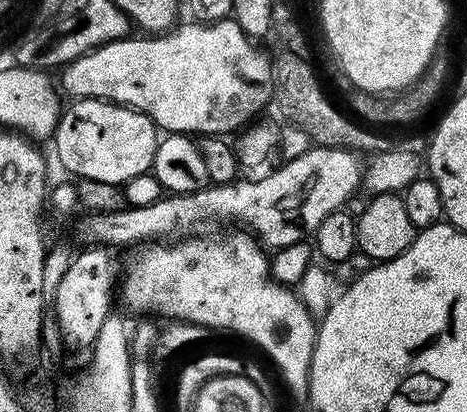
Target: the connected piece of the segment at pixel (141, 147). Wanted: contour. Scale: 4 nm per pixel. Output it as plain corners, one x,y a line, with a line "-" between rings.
79,98
69,103
71,106
61,111
57,126
52,135
54,150
58,153
58,162
75,179
87,178
94,181
106,181
121,187
134,177
147,173
153,164
160,141
160,131
146,114
133,110
131,106
119,106
104,98

